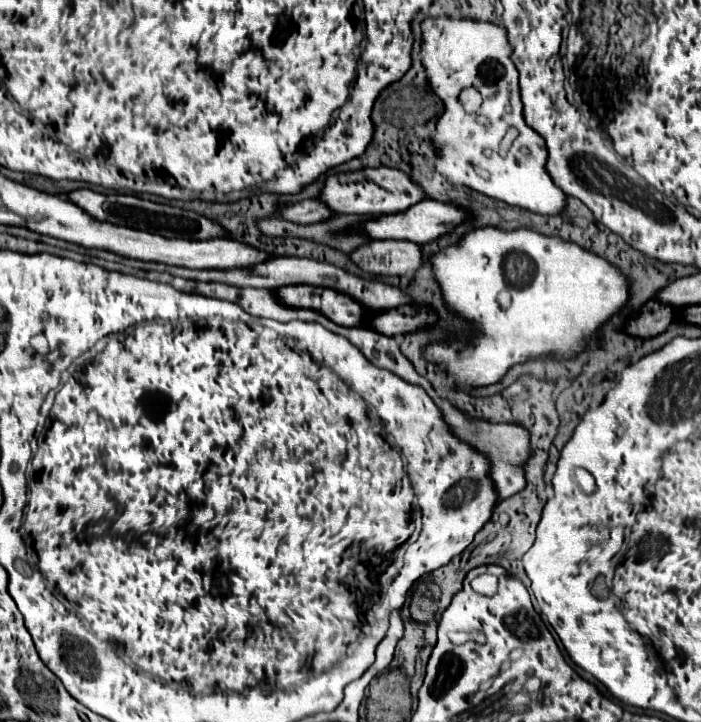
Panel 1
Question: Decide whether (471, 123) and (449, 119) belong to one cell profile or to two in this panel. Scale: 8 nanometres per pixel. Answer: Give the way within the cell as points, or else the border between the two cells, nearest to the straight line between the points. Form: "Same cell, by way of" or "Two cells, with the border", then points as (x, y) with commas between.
Same cell, by way of (460, 127)

